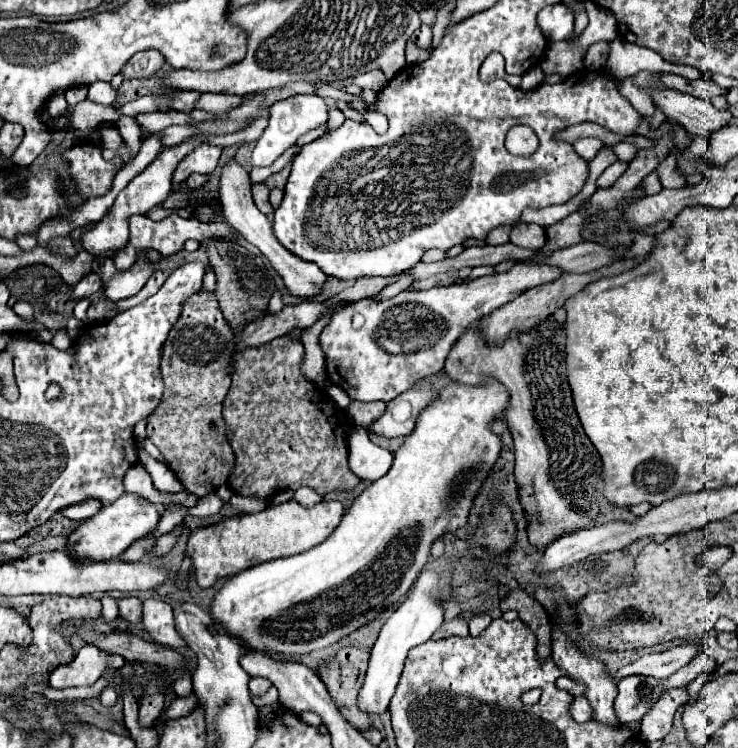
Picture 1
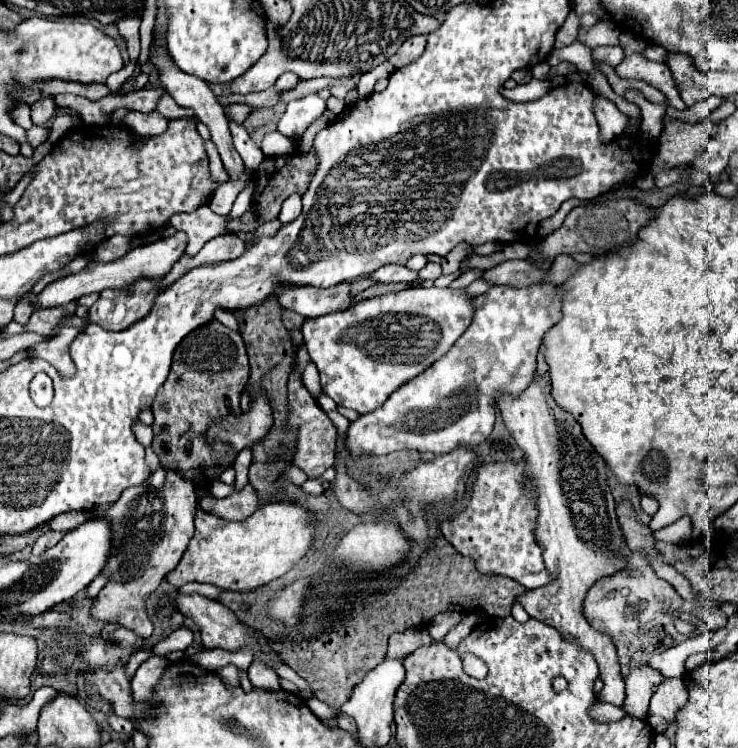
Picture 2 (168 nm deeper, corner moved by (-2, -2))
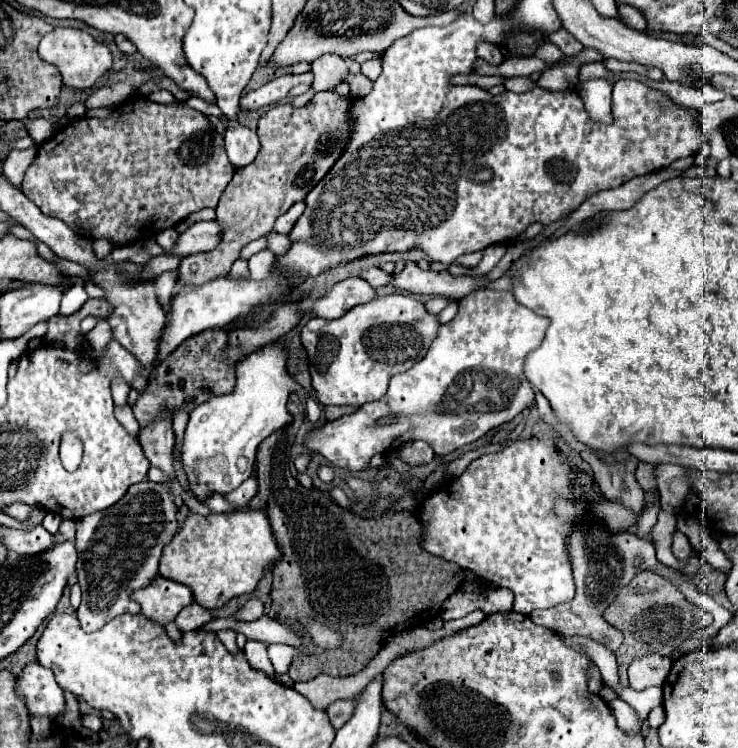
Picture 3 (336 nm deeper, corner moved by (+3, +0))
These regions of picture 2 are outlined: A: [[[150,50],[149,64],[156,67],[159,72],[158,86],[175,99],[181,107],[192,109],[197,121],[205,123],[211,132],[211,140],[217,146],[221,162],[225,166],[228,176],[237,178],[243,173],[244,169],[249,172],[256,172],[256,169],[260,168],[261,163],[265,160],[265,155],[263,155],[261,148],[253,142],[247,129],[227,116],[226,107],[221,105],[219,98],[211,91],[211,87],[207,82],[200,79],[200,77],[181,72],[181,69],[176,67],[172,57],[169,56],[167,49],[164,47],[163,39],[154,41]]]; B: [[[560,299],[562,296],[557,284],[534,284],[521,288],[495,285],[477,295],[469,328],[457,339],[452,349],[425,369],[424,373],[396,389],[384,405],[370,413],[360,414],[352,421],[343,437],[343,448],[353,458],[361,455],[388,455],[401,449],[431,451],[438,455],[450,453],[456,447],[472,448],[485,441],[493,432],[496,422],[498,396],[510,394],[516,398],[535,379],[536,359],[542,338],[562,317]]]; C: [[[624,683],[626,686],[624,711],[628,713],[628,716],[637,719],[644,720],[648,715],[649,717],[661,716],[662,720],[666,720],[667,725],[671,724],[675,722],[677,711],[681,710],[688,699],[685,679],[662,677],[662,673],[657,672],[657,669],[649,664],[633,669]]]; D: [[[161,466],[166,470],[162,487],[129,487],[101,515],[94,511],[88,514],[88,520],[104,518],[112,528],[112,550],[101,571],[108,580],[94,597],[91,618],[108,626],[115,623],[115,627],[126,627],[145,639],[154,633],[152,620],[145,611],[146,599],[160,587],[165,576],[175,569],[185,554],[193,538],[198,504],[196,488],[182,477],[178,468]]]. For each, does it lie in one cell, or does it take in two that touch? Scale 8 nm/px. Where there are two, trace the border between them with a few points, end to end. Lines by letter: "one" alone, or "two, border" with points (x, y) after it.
A: two, border (229, 117), (227, 123), (232, 145), (245, 168)
B: one
C: two, border (665, 677), (650, 697), (649, 714)
D: one

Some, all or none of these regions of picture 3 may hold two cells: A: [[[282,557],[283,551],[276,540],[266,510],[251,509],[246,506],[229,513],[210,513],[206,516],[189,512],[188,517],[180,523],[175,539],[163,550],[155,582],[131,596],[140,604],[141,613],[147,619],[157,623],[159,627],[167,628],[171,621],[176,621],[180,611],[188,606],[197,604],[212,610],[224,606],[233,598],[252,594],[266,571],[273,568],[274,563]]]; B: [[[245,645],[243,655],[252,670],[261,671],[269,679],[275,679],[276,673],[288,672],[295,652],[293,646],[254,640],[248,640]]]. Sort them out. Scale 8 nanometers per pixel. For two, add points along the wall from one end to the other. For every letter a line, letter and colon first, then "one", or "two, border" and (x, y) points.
A: two, border (158, 574), (187, 586), (194, 595), (196, 603)
B: two, border (267, 644), (267, 657), (275, 673)

